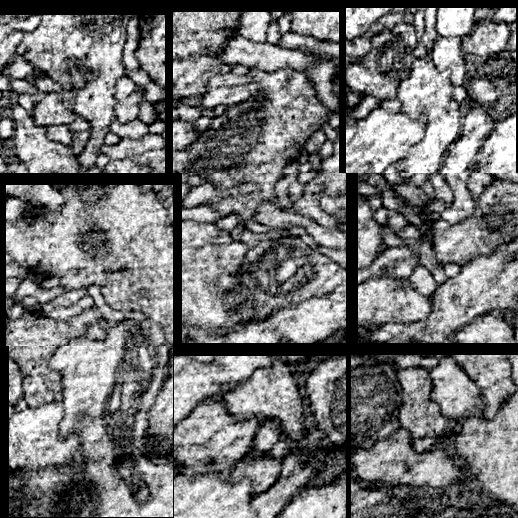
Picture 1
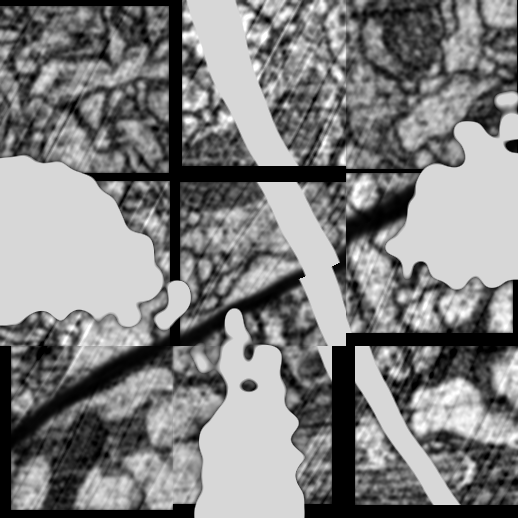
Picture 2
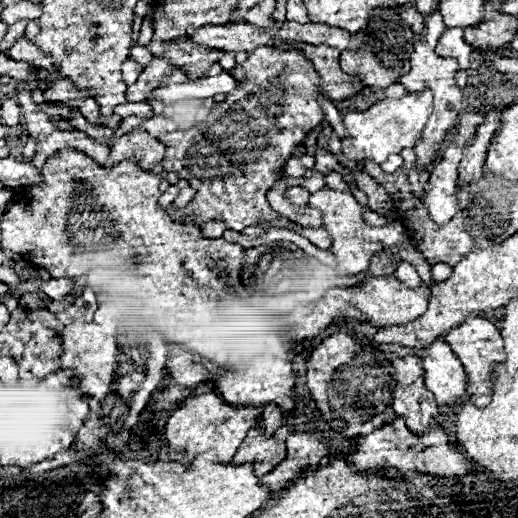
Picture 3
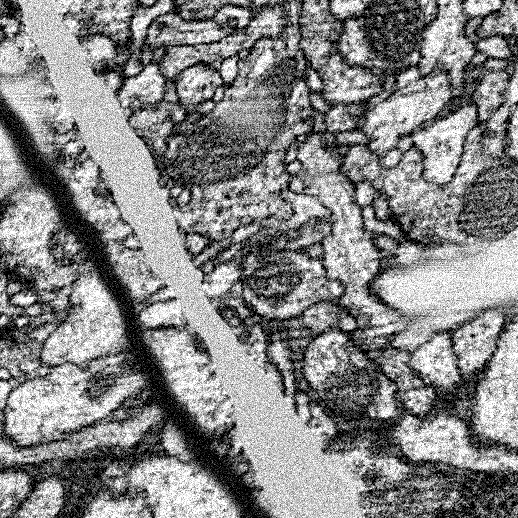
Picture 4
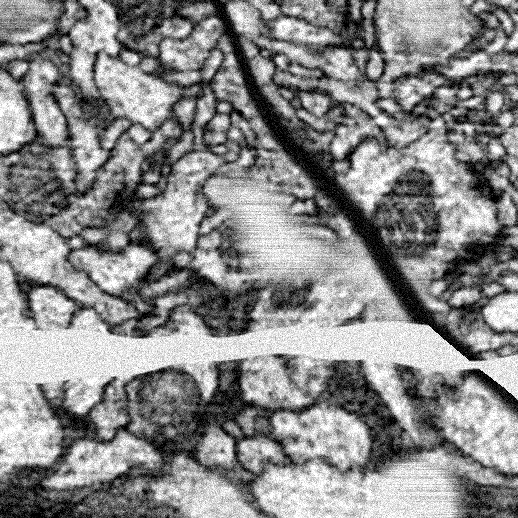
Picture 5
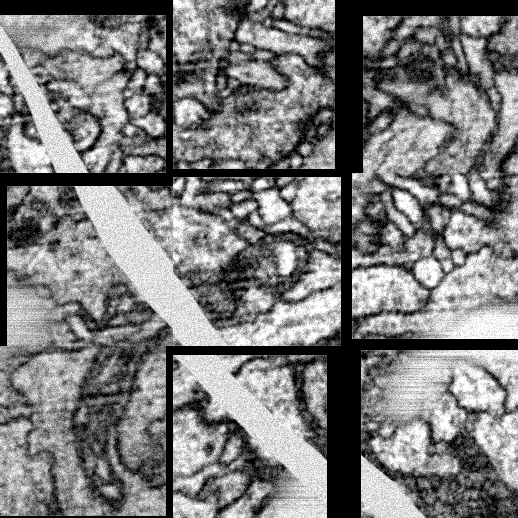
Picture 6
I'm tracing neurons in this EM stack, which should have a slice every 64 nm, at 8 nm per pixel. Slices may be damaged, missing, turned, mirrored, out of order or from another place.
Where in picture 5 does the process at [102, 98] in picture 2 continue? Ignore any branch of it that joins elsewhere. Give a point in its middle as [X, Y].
[408, 92]

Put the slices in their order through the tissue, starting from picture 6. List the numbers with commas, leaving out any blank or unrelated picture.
6, 1, 3, 5, 4, 2

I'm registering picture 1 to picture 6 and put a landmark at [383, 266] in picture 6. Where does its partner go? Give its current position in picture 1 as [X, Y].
[374, 282]

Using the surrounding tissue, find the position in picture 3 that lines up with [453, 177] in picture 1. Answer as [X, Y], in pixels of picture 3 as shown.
[441, 180]

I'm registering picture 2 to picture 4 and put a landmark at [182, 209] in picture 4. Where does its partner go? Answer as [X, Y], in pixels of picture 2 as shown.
[192, 231]

